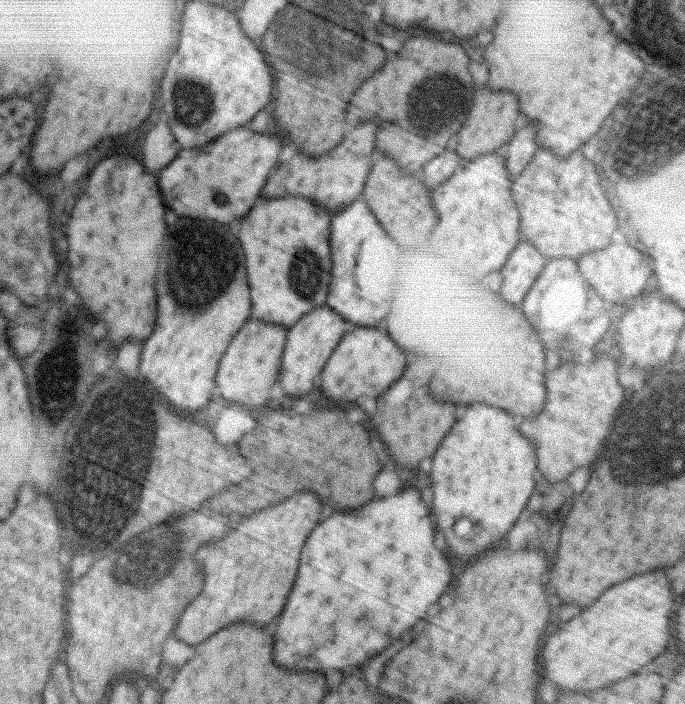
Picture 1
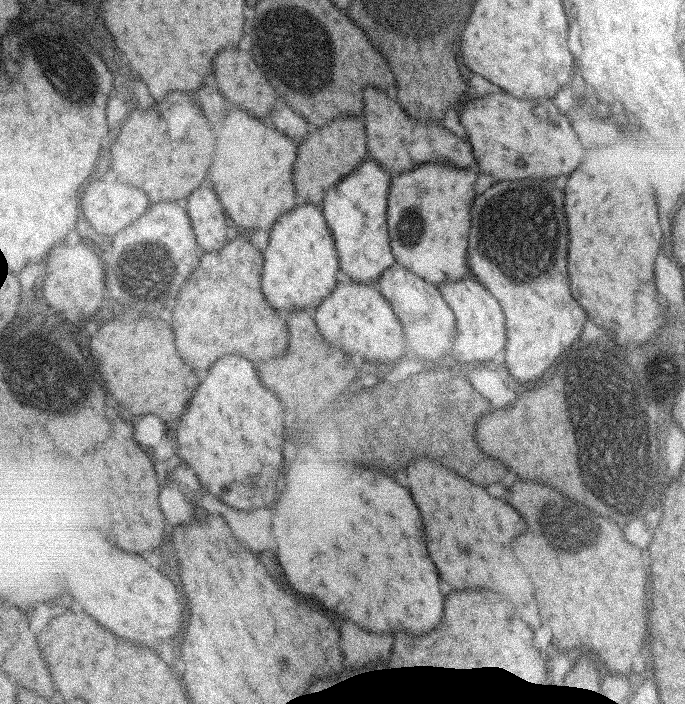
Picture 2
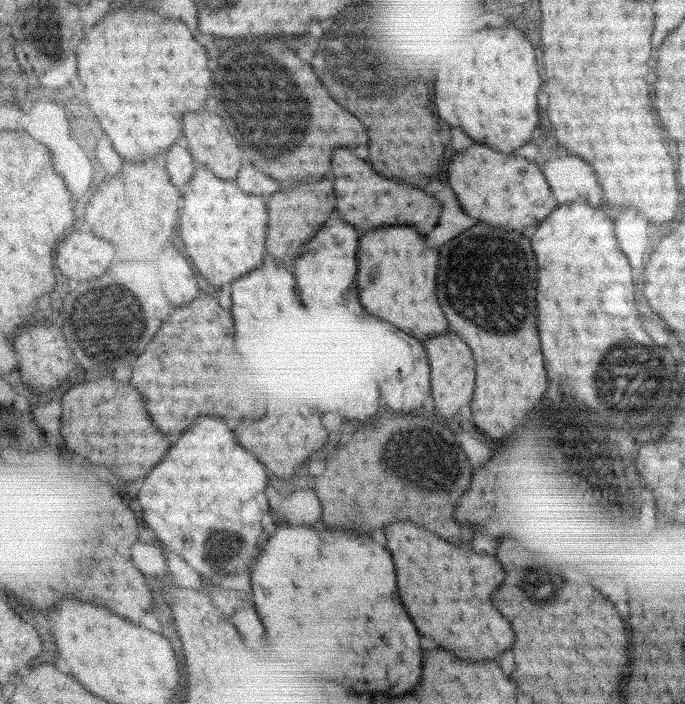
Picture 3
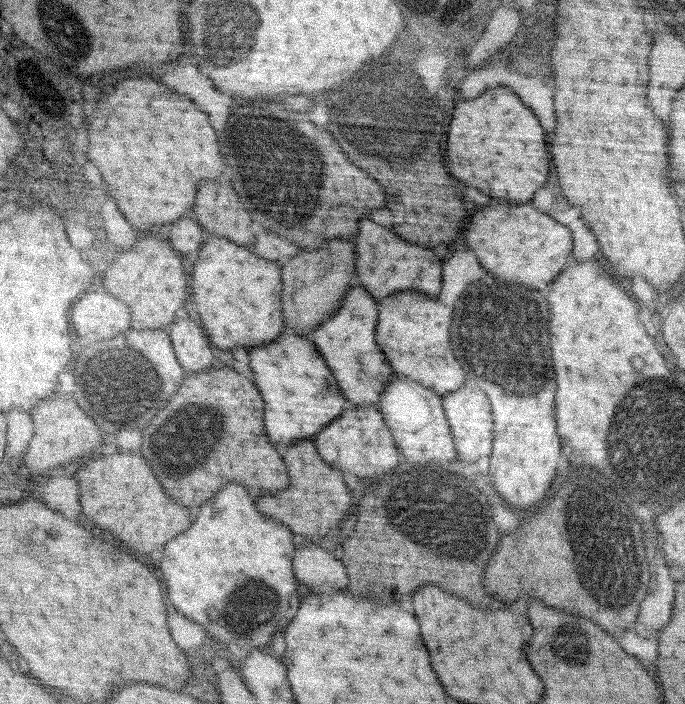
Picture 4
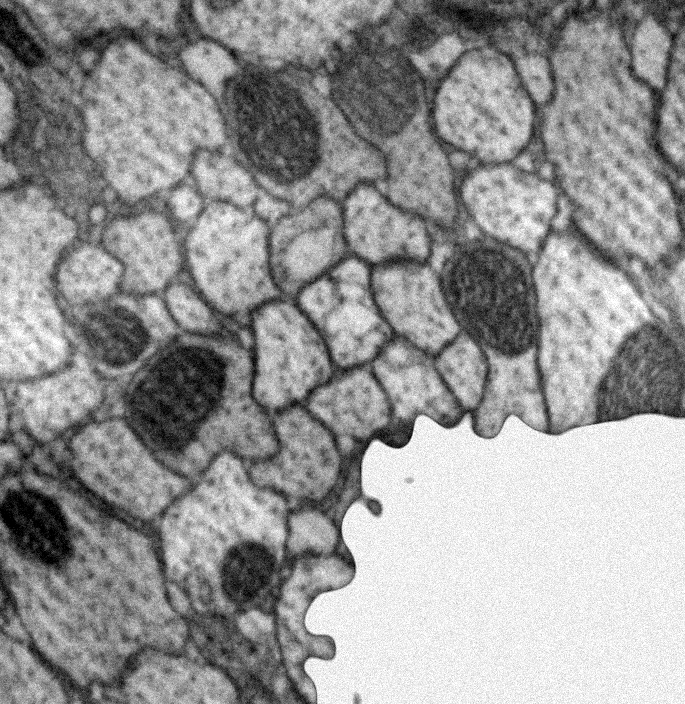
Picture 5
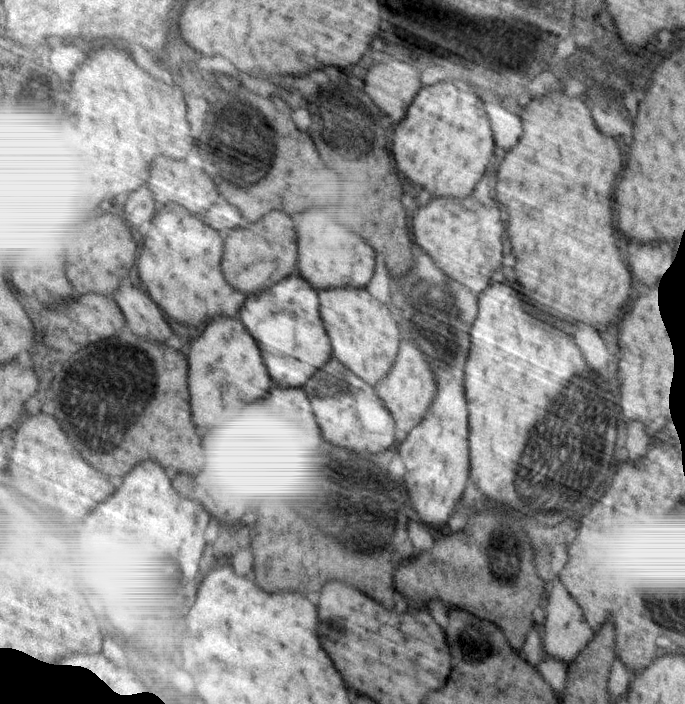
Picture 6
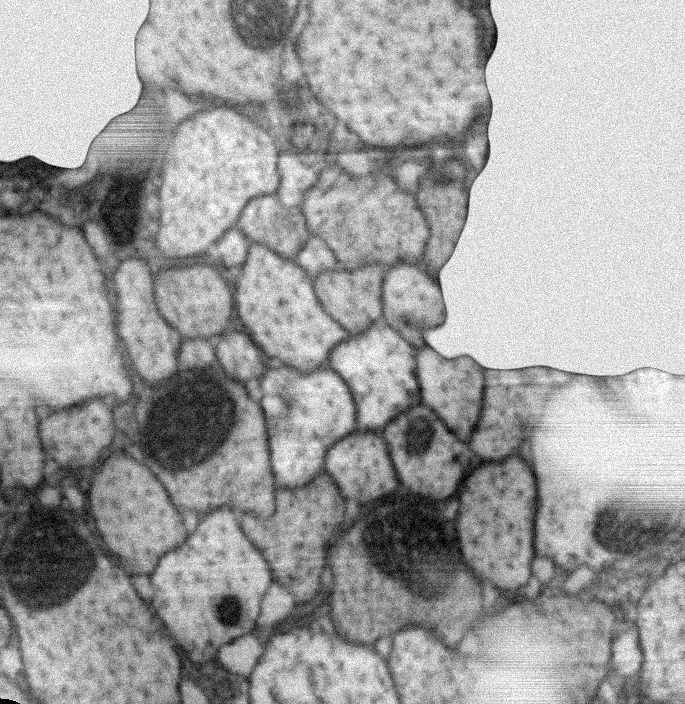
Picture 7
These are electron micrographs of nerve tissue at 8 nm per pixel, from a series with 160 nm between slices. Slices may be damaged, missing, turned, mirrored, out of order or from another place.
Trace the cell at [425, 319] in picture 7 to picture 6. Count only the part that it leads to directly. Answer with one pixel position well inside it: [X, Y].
[330, 257]

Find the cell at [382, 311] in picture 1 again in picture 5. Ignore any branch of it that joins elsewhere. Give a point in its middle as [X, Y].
[342, 305]

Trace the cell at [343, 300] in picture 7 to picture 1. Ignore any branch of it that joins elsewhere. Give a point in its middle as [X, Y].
[402, 208]

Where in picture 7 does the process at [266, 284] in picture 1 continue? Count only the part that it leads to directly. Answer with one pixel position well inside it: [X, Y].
[451, 378]

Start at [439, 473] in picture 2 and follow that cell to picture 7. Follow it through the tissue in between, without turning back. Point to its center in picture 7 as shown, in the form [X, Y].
[468, 703]

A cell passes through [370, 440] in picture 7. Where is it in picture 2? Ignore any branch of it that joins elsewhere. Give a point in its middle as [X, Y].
[350, 306]

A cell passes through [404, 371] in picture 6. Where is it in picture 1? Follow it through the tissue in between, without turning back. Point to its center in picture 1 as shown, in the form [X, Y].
[251, 363]

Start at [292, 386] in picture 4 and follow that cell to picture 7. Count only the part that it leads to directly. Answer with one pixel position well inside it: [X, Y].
[308, 414]

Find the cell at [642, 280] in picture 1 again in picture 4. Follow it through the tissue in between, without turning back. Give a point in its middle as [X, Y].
[101, 317]

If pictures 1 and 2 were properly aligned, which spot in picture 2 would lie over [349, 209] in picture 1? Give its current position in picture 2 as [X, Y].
[376, 146]

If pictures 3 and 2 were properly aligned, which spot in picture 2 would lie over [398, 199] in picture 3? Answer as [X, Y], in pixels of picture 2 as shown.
[432, 163]

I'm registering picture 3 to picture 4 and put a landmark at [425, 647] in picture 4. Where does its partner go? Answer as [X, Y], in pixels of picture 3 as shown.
[402, 606]

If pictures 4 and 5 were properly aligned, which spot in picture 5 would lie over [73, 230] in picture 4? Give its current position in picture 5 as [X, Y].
[58, 177]

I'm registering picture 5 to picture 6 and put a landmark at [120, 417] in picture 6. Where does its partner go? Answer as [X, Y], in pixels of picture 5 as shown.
[192, 434]

